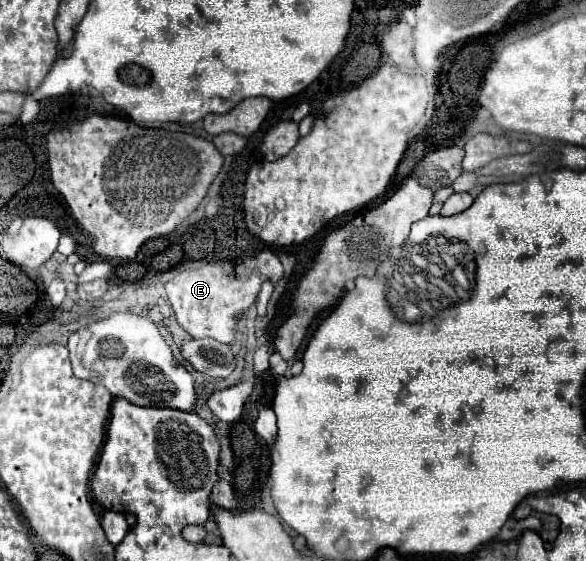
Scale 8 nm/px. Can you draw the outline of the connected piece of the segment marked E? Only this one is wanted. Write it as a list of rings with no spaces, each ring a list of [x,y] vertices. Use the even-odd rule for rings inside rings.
[[[264,249],[236,263],[212,261],[212,263],[202,263],[200,267],[184,269],[172,281],[168,281],[166,293],[172,311],[176,315],[176,321],[194,339],[212,337],[220,343],[232,343],[236,333],[236,321],[254,303],[260,285],[266,279],[272,279],[272,283],[276,283],[280,277],[282,277],[282,263],[270,249]],[[256,267],[264,267],[264,269],[256,269]]]

